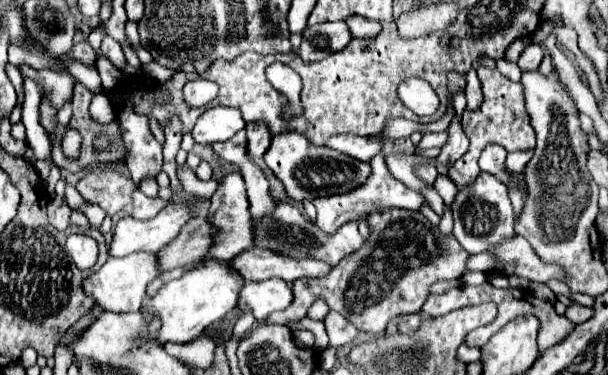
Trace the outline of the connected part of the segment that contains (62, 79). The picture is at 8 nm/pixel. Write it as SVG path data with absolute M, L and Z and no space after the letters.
M22 66L20 72L32 80L38 82L40 88L46 90L48 98L52 100L54 108L64 106L64 102L72 96L72 84L74 78L70 78L66 72L52 72L52 70L32 70L28 66Z

